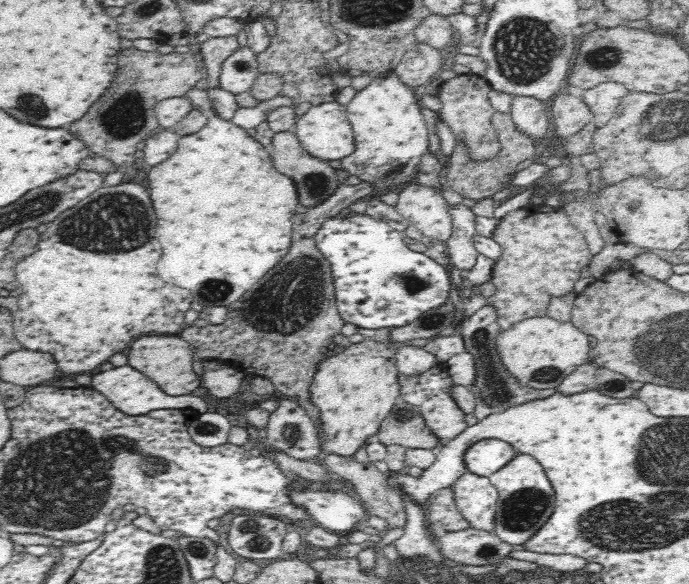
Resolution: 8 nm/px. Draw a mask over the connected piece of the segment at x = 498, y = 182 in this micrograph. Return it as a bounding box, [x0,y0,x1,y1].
[446,112,537,202]

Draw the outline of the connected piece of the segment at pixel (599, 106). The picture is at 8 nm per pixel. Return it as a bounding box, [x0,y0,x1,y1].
[583,83,628,128]

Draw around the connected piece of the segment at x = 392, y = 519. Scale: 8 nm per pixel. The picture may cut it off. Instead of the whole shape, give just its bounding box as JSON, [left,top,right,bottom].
[321,456,407,529]

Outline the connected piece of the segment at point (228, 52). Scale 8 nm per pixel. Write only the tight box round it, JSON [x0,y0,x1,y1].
[200,36,238,89]

